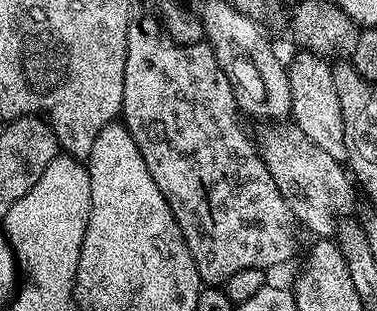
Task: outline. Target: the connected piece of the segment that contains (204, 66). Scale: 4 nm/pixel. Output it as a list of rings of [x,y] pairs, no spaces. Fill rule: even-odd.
[[[154,17],[143,23],[131,22],[120,119],[128,133],[132,133],[132,141],[136,141],[148,173],[152,173],[152,181],[164,193],[164,201],[168,201],[206,285],[224,285],[240,269],[269,272],[270,267],[288,262],[298,247],[299,228],[294,215],[276,189],[257,142],[242,128],[241,118],[232,85],[220,69],[209,43],[203,41],[183,47],[166,34],[161,22]]]

